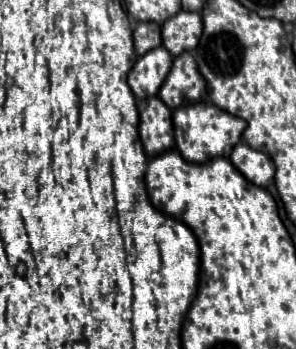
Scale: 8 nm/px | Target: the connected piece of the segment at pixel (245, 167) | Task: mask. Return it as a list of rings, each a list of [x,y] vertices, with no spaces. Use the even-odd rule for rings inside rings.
[[[239,143],[231,157],[233,165],[255,185],[259,187],[269,187],[273,183],[273,175],[275,175],[275,165],[273,159],[263,153],[263,151],[255,151],[245,143]]]

